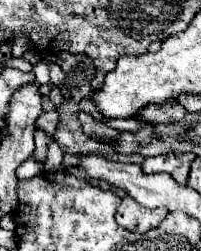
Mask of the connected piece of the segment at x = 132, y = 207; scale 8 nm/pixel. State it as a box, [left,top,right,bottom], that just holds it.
[116,195,168,233]

